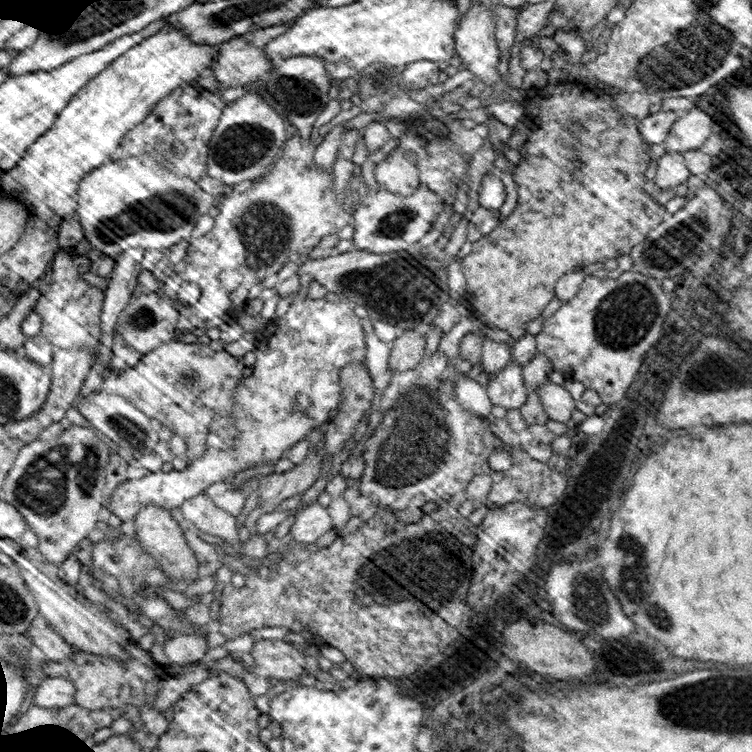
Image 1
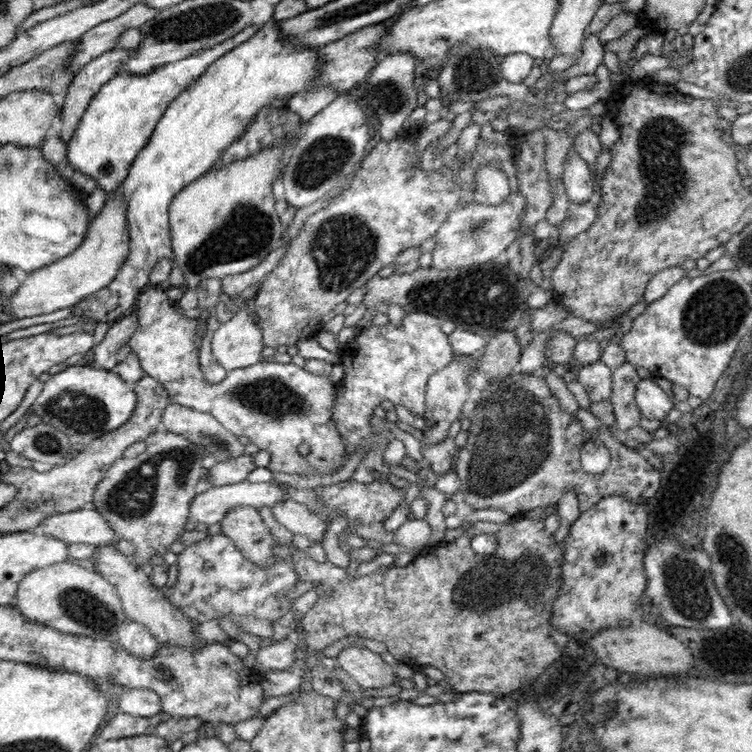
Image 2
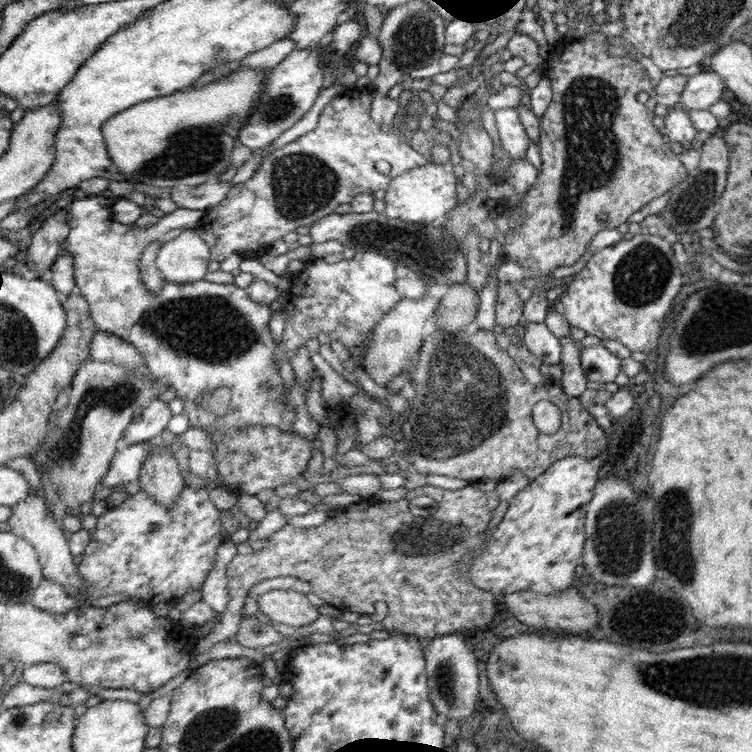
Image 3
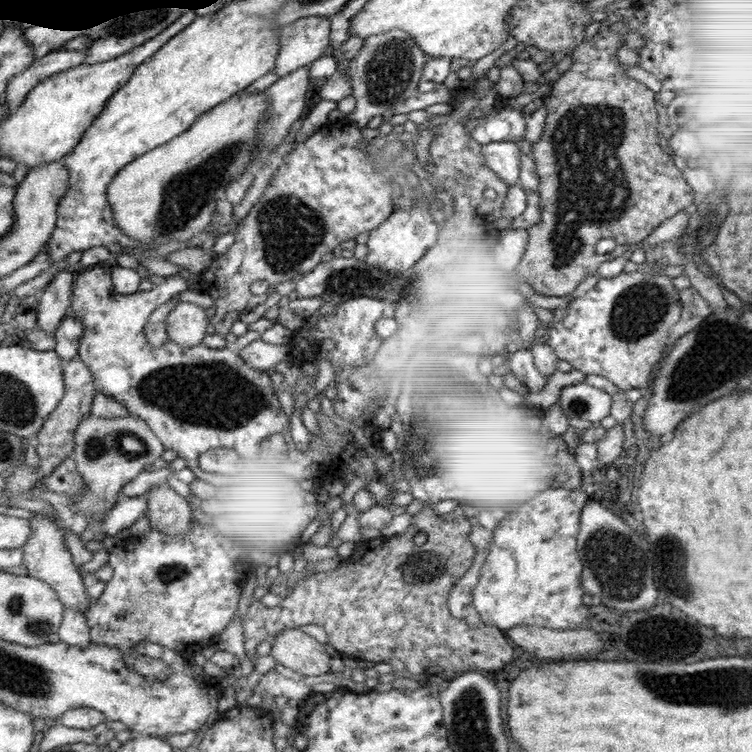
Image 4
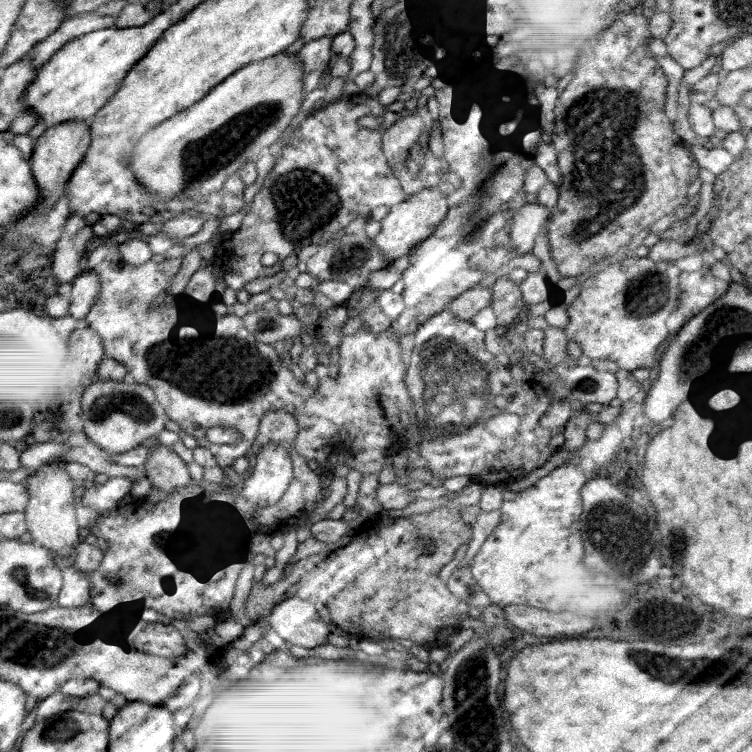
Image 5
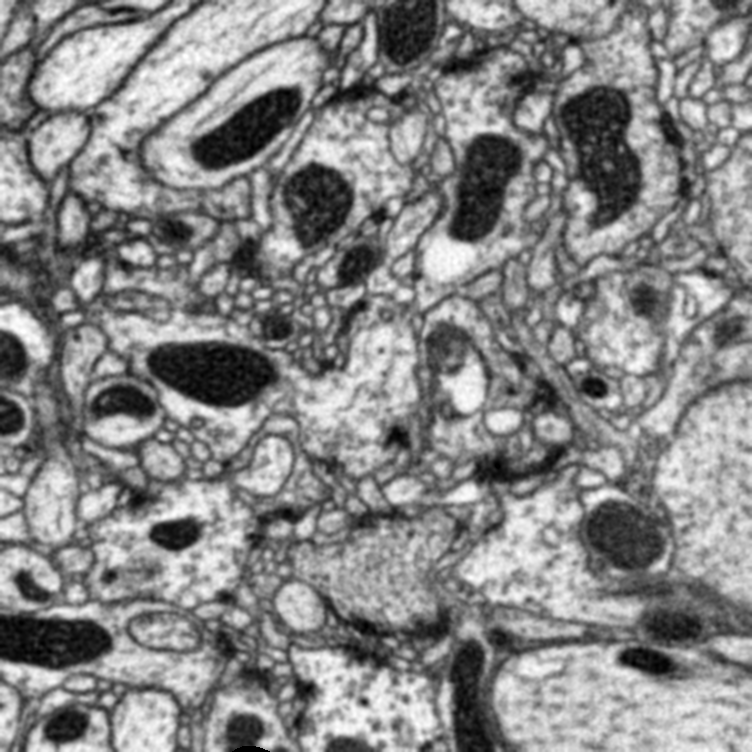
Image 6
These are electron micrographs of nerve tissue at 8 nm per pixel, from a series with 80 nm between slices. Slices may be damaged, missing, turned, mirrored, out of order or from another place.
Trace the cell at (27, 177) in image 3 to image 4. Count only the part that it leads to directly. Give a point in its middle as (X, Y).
(37, 199)

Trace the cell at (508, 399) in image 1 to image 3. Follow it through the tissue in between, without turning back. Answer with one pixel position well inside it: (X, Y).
(539, 340)

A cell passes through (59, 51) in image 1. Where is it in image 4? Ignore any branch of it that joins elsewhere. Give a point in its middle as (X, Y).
(130, 26)

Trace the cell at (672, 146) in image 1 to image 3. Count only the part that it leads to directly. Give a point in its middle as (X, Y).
(702, 92)

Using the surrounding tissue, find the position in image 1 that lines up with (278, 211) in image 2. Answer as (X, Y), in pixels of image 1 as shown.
(203, 187)

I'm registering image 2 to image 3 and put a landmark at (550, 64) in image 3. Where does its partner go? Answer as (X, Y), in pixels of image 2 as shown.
(619, 102)

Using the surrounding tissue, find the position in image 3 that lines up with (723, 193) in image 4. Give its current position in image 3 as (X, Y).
(715, 169)

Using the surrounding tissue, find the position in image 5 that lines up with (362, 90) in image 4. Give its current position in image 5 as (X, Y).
(378, 65)

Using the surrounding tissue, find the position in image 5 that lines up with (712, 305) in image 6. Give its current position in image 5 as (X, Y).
(710, 297)

